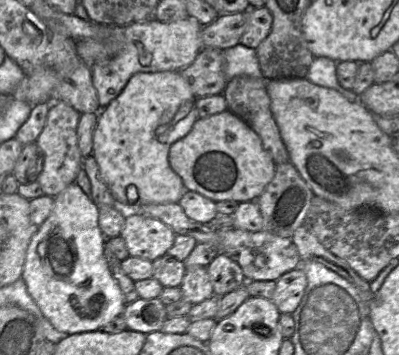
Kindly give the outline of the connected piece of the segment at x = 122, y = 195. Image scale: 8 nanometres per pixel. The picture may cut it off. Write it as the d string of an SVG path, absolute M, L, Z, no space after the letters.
M180 71L139 72L108 106L100 110L93 133L92 155L119 207L135 211L148 204L178 203L187 191L180 176L171 168L168 153L171 145L185 137L199 118L196 101L197 97Z

